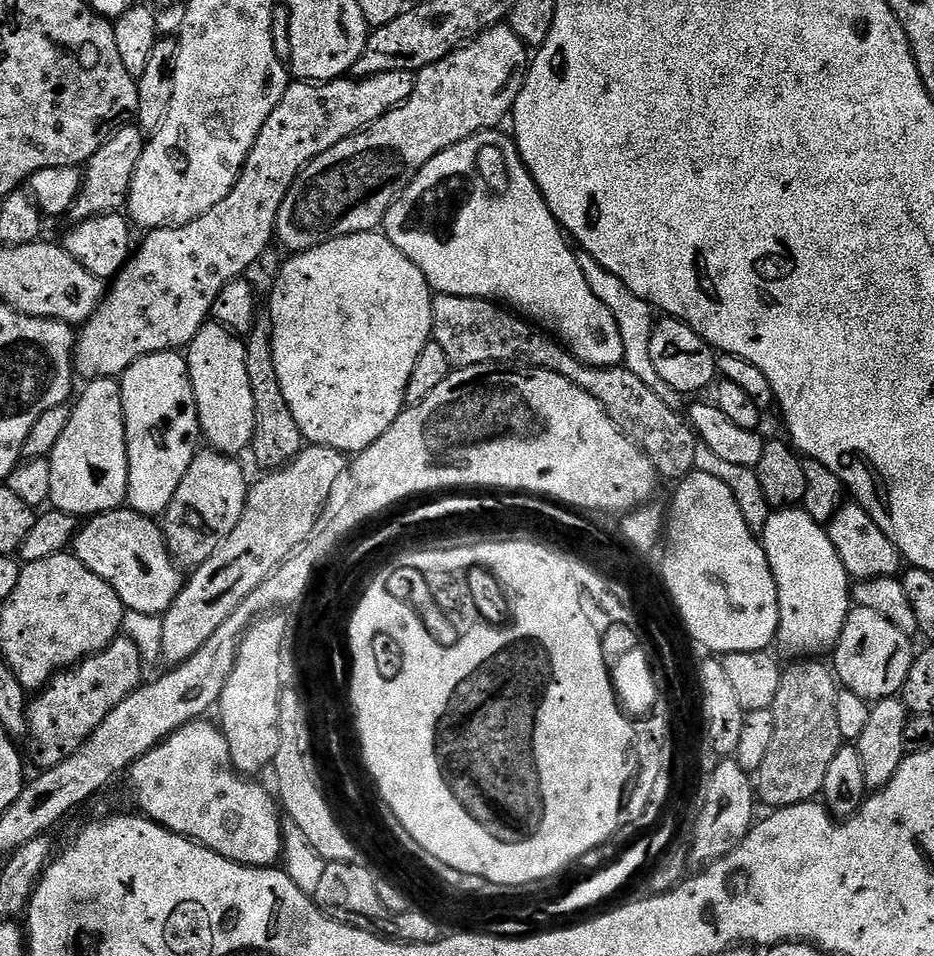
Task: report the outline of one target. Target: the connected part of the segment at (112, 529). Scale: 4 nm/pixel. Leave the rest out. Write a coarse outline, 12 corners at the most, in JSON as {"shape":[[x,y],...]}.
{"shape":[[127,506],[93,516],[74,555],[127,611],[157,617],[184,588],[163,527]]}

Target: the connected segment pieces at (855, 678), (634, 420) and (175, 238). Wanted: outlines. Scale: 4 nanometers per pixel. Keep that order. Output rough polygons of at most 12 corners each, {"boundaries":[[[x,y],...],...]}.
{"boundaries":[[[853,607],[836,643],[839,683],[869,702],[893,699],[913,641]],[[437,295],[453,369],[545,368],[586,390],[671,482],[698,437],[628,368],[595,368],[525,317]],[[416,73],[289,83],[205,216],[151,229],[76,336],[75,375],[180,352],[273,247],[311,160]]]}

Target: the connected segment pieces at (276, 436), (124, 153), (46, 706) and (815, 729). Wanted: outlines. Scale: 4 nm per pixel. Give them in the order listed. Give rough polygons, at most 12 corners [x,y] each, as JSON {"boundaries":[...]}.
{"boundaries":[[[272,321],[246,338],[256,414],[251,451],[264,470],[306,441],[274,370]],[[125,124],[83,169],[73,221],[127,205],[146,133]],[[121,634],[28,705],[27,759],[66,762],[140,687]],[[816,658],[782,671],[754,774],[769,809],[815,801],[842,747],[841,689]]]}

